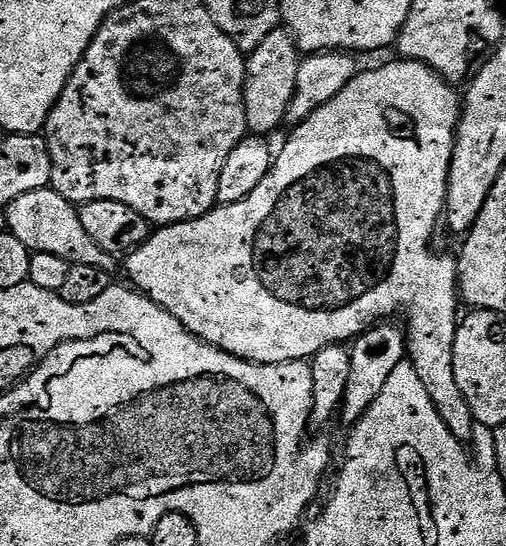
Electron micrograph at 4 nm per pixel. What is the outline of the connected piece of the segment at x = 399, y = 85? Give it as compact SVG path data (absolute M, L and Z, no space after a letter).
M395 58L392 64L383 64L380 68L371 68L368 72L360 71L349 82L349 86L345 86L345 90L341 90L341 94L337 94L337 98L333 98L329 102L325 102L325 106L321 106L321 110L317 110L308 118L304 124L294 125L291 137L287 140L287 145L283 149L278 149L277 155L274 157L269 174L261 182L261 186L257 186L257 190L253 190L253 194L249 194L249 198L245 198L241 202L233 202L232 204L224 204L212 208L209 214L205 214L196 220L189 222L181 222L180 224L169 224L160 227L158 230L152 231L151 237L136 252L130 253L126 257L127 272L131 275L130 283L134 285L143 295L148 296L154 304L161 305L169 314L173 314L178 320L187 327L198 340L203 340L207 344L211 344L214 348L220 348L223 352L233 354L238 360L252 360L255 364L284 364L290 360L307 360L312 356L316 356L322 348L330 344L343 344L344 342L354 341L355 337L362 335L369 328L374 328L376 324L386 321L394 312L407 312L407 324L405 323L405 335L408 345L413 346L409 352L410 363L414 364L417 374L421 378L421 382L425 386L425 390L429 390L429 394L433 398L433 402L437 406L437 410L441 414L441 418L445 422L445 426L449 426L449 430L453 434L453 438L464 442L474 441L477 436L477 425L473 414L469 410L469 402L465 398L465 394L461 394L461 386L457 386L457 374L451 372L451 349L453 338L459 334L459 325L461 323L461 293L459 290L459 265L456 257L438 256L431 249L431 239L435 236L435 227L440 227L441 221L445 216L447 207L447 179L451 176L451 159L455 154L455 132L459 129L459 119L461 117L461 96L459 96L454 87L448 84L430 64L422 64L416 60L405 60Z

